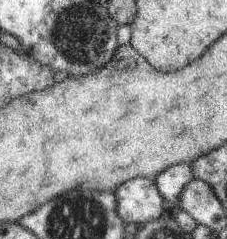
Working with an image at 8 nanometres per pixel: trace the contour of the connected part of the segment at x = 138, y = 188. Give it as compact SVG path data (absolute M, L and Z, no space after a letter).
M135 177L115 189L115 211L123 223L147 223L163 213L163 199L152 178Z

